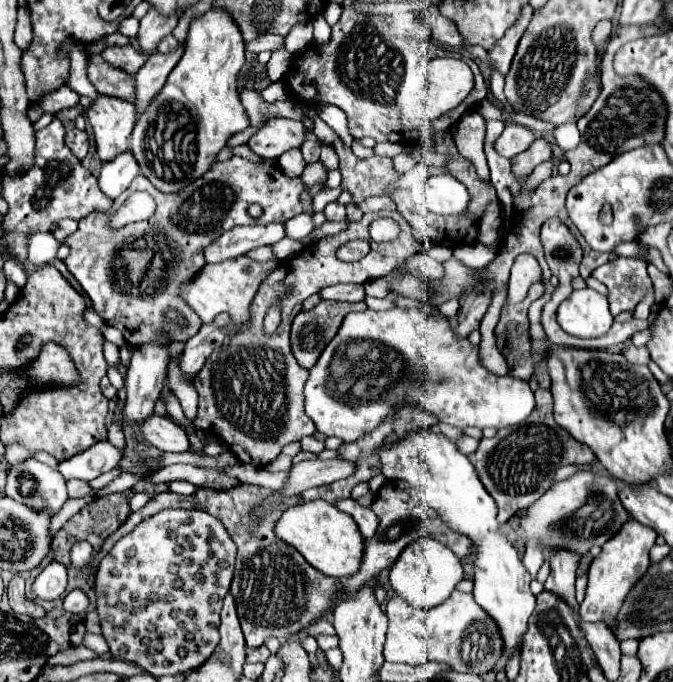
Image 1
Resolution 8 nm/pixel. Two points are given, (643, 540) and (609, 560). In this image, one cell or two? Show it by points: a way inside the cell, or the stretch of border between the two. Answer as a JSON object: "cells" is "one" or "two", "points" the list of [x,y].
{"cells":"one","points":[[626,549]]}

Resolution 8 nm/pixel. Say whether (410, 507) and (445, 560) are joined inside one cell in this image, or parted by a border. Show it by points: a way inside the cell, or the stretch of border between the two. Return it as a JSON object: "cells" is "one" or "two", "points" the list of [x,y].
{"cells":"two","points":[[390,568],[410,544],[423,537],[433,538],[445,544],[461,561]]}

